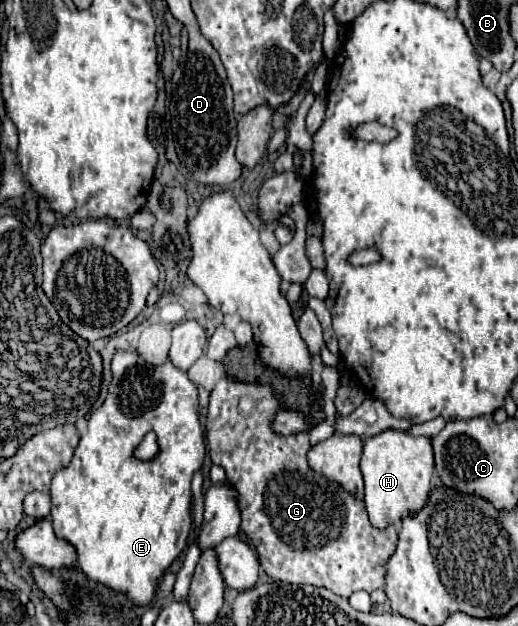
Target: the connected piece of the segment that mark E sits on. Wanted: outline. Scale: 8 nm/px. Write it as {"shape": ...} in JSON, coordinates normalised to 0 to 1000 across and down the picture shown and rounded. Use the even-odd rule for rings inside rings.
{"shape":[[[249,561],[249,564],[222,564],[218,570],[218,609],[210,615],[210,631],[203,637],[203,644],[195,647],[195,653],[180,657],[172,663],[168,673],[168,692],[153,701],[153,711],[145,717],[145,727],[137,733],[137,740],[110,752],[98,772],[98,835],[106,845],[106,855],[114,861],[125,861],[129,867],[137,867],[149,880],[149,906],[156,912],[156,919],[164,919],[168,925],[191,931],[191,935],[207,935],[207,941],[230,944],[237,947],[257,966],[288,966],[299,960],[299,947],[307,938],[307,925],[319,919],[319,912],[326,909],[326,903],[346,890],[346,883],[357,877],[361,871],[361,858],[369,851],[369,765],[376,759],[376,752],[384,752],[392,730],[396,730],[396,701],[392,701],[392,685],[384,676],[384,660],[380,660],[380,615],[373,609],[365,609],[361,596],[353,596],[349,589],[342,589],[330,577],[319,577],[311,586],[288,586],[280,583],[280,577],[268,570],[264,561]],[[299,688],[307,698],[307,727],[292,736],[272,736],[257,727],[257,717],[272,708],[276,695]]]}

